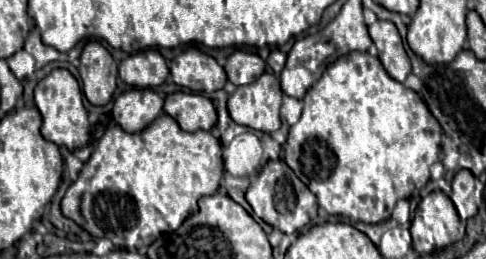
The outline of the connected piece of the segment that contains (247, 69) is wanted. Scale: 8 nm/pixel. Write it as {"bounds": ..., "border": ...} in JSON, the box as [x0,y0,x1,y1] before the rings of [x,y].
{"bounds":[224,50,266,86],"border":[[[236,50],[234,54],[230,54],[224,66],[228,80],[234,86],[252,84],[254,80],[258,80],[258,76],[262,76],[264,68],[266,68],[266,62],[258,54],[248,54],[242,50]]]}

